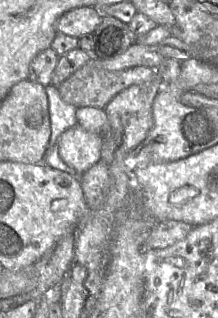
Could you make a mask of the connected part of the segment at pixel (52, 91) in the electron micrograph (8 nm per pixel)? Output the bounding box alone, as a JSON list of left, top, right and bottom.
[45,86,77,149]

